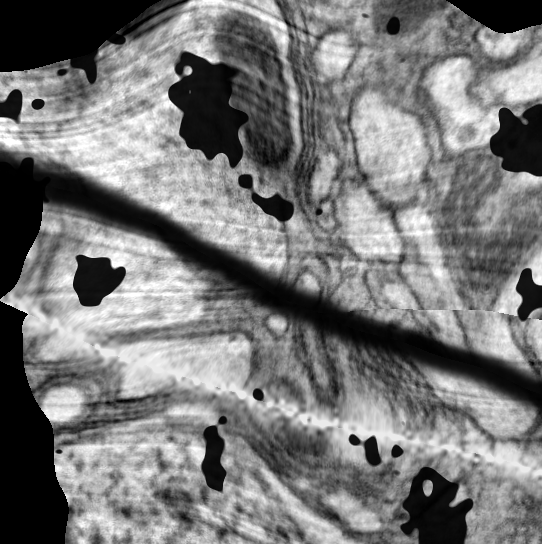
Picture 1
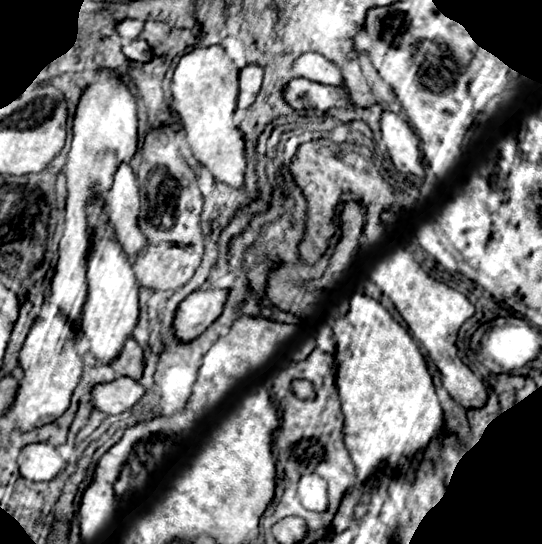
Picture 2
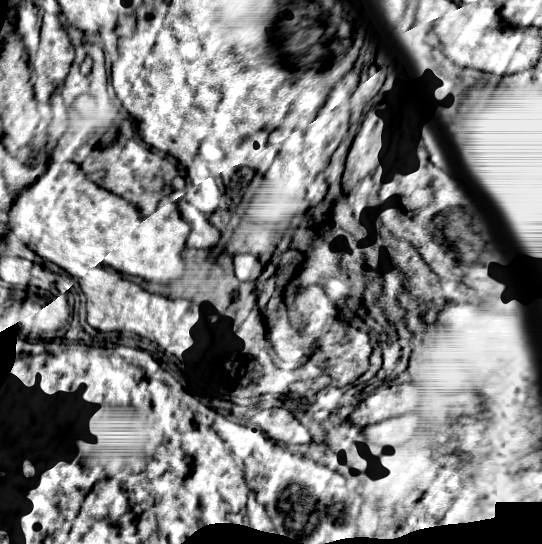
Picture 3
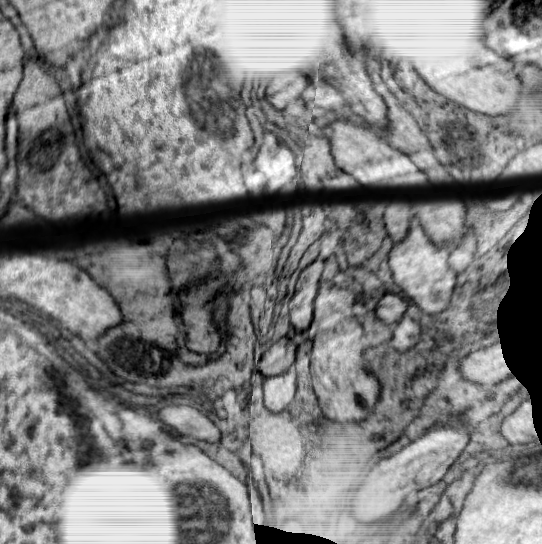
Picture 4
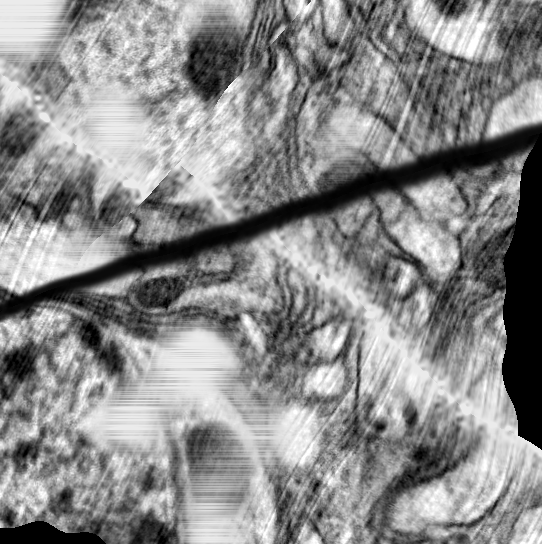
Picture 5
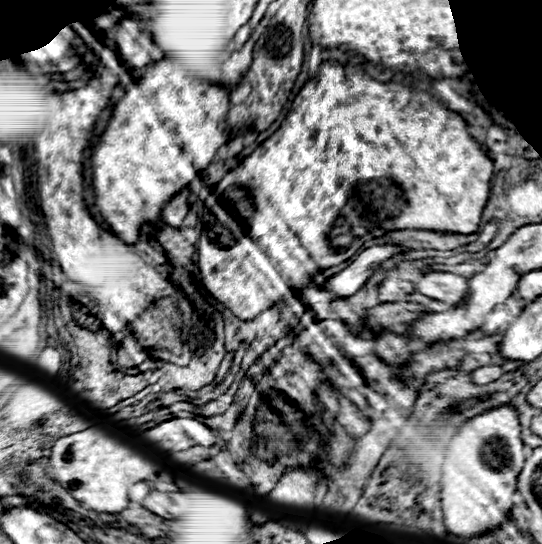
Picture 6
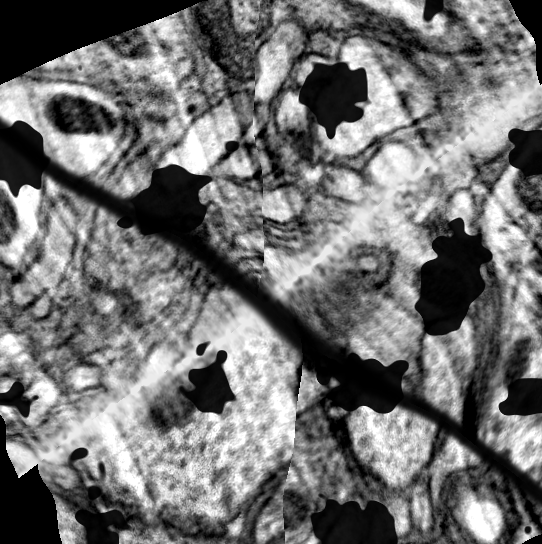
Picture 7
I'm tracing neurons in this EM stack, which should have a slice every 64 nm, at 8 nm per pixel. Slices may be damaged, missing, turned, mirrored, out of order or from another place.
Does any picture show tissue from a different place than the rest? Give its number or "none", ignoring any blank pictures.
none

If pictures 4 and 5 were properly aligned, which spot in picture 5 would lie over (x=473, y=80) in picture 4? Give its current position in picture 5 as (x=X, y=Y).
(x=448, y=23)

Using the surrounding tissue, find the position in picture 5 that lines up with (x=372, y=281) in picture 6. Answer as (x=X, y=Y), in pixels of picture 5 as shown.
(x=292, y=46)

